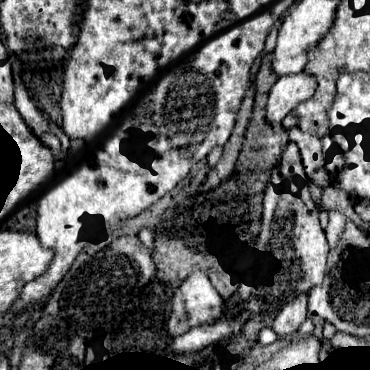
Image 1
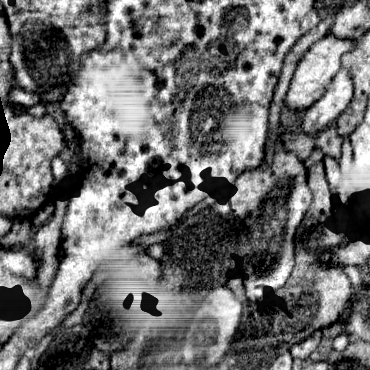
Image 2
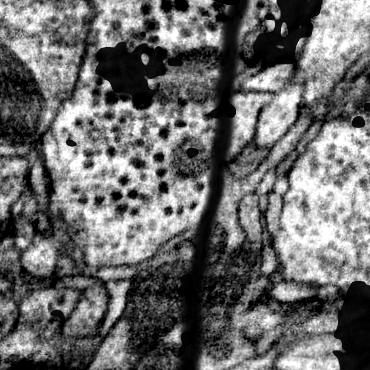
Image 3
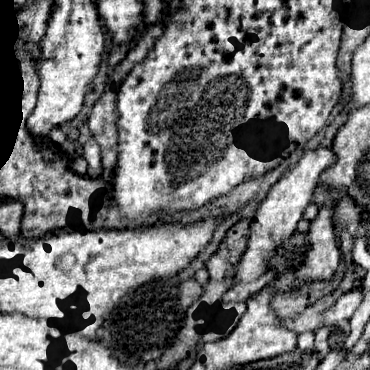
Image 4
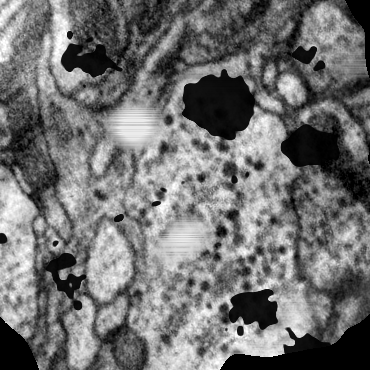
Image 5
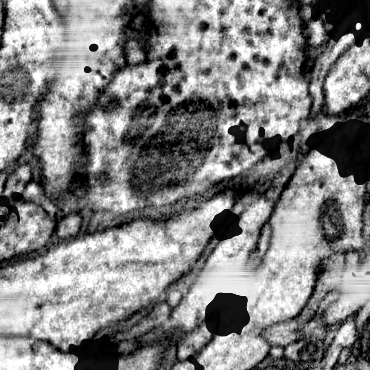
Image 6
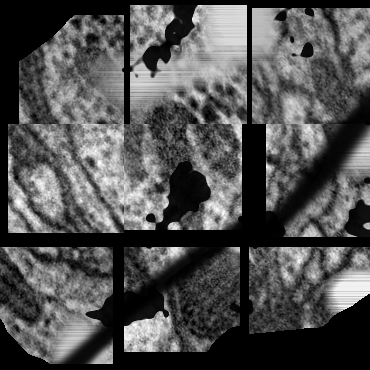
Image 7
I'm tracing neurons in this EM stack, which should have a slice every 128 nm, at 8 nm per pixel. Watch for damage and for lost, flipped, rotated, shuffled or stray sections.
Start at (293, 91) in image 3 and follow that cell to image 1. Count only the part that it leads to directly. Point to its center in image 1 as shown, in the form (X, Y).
(290, 90)

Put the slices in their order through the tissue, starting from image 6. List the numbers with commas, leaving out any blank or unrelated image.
6, 4, 7, 1, 2, 3, 5

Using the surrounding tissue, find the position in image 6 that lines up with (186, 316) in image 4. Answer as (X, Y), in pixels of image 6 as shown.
(153, 337)

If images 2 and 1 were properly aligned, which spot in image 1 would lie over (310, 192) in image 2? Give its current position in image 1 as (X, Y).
(283, 165)

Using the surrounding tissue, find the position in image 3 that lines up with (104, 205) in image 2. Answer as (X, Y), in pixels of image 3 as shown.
(69, 241)

